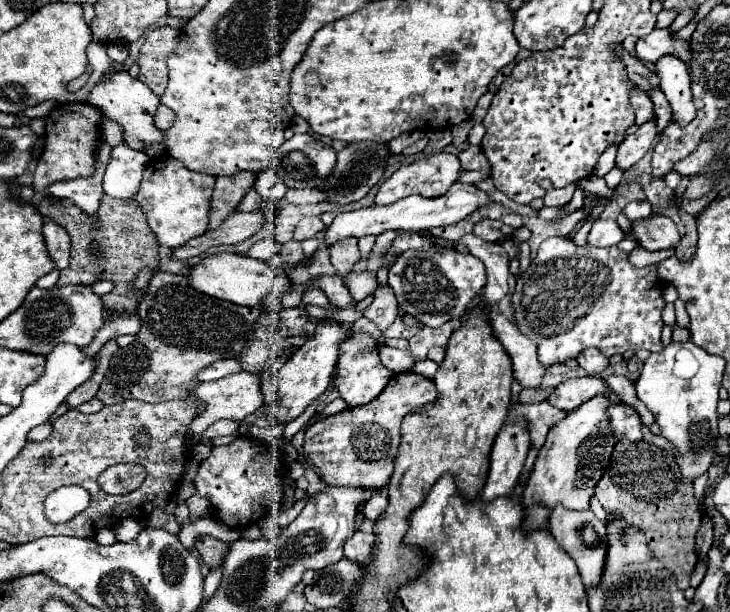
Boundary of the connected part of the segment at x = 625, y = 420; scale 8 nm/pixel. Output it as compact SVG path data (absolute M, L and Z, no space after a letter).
M610 405L610 417L612 417L612 427L614 427L614 437L618 439L630 439L630 441L640 441L642 439L642 421L640 415L634 407L630 405Z

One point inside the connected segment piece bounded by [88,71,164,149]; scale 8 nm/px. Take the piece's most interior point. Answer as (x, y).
(128, 101)

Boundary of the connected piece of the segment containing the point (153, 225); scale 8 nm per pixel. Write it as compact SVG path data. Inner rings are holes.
M158 155L150 159L144 171L144 179L136 201L148 217L148 225L154 231L160 245L168 245L170 249L184 245L192 237L200 237L208 229L208 213L214 191L214 179L202 173L192 173L184 169L180 161L168 155Z

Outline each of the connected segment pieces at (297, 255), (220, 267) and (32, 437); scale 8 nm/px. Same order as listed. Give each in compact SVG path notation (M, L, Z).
M288 241L286 245L282 245L282 247L280 247L280 255L282 255L282 261L284 261L284 263L296 265L296 263L304 257L300 241Z
M216 253L202 259L188 273L188 281L190 281L190 287L194 287L204 295L230 301L236 305L246 305L246 307L258 307L262 305L266 293L272 293L272 291L286 293L286 289L290 287L286 273L282 273L280 269L272 269L264 261L246 257L246 255L236 255L236 253Z
M44 423L44 425L40 425L40 427L34 427L30 433L28 433L28 443L34 443L34 441L42 441L42 439L46 439L48 437L48 433L50 433L50 423Z

